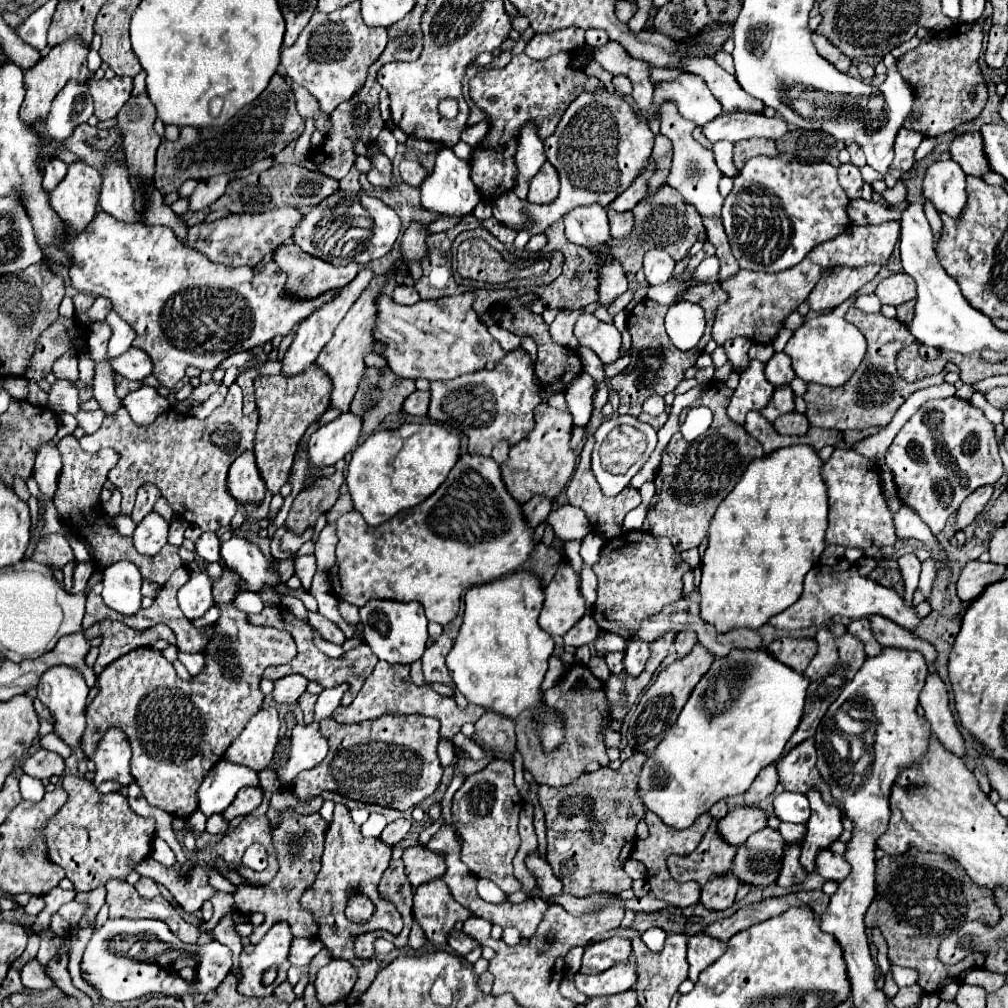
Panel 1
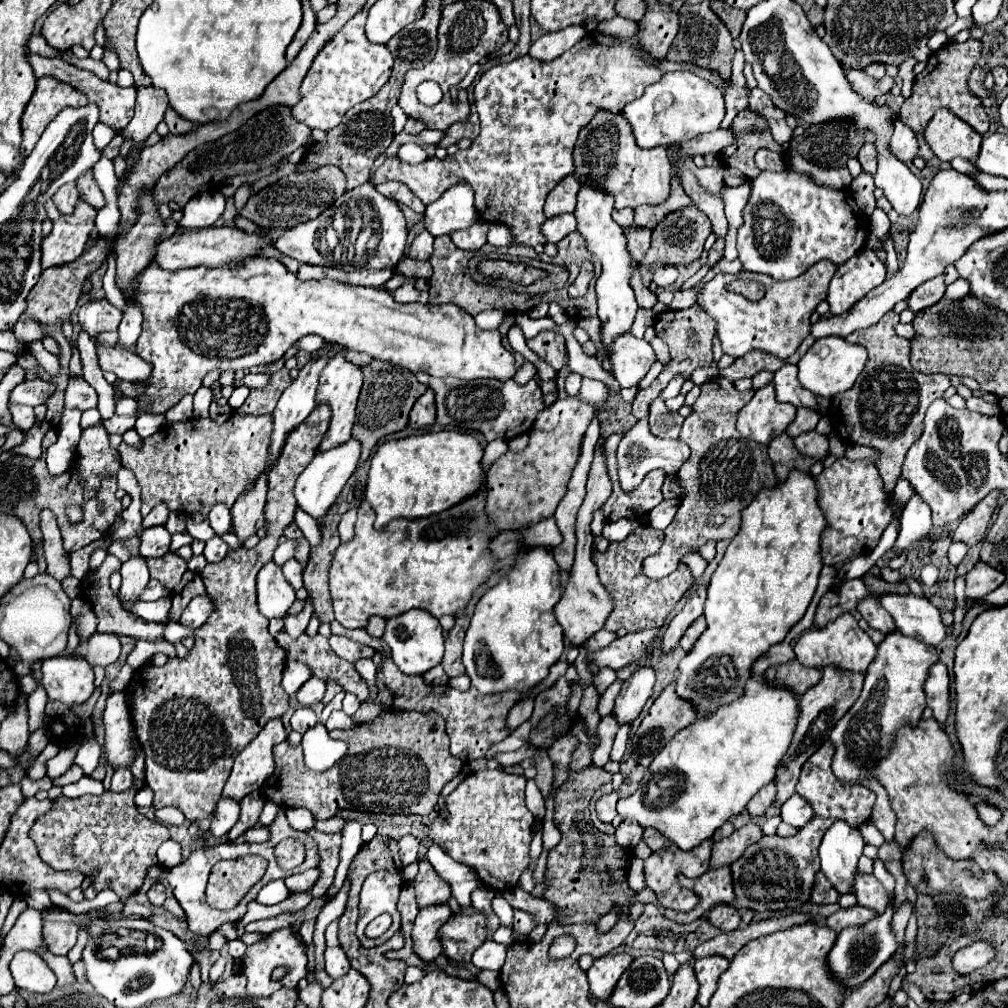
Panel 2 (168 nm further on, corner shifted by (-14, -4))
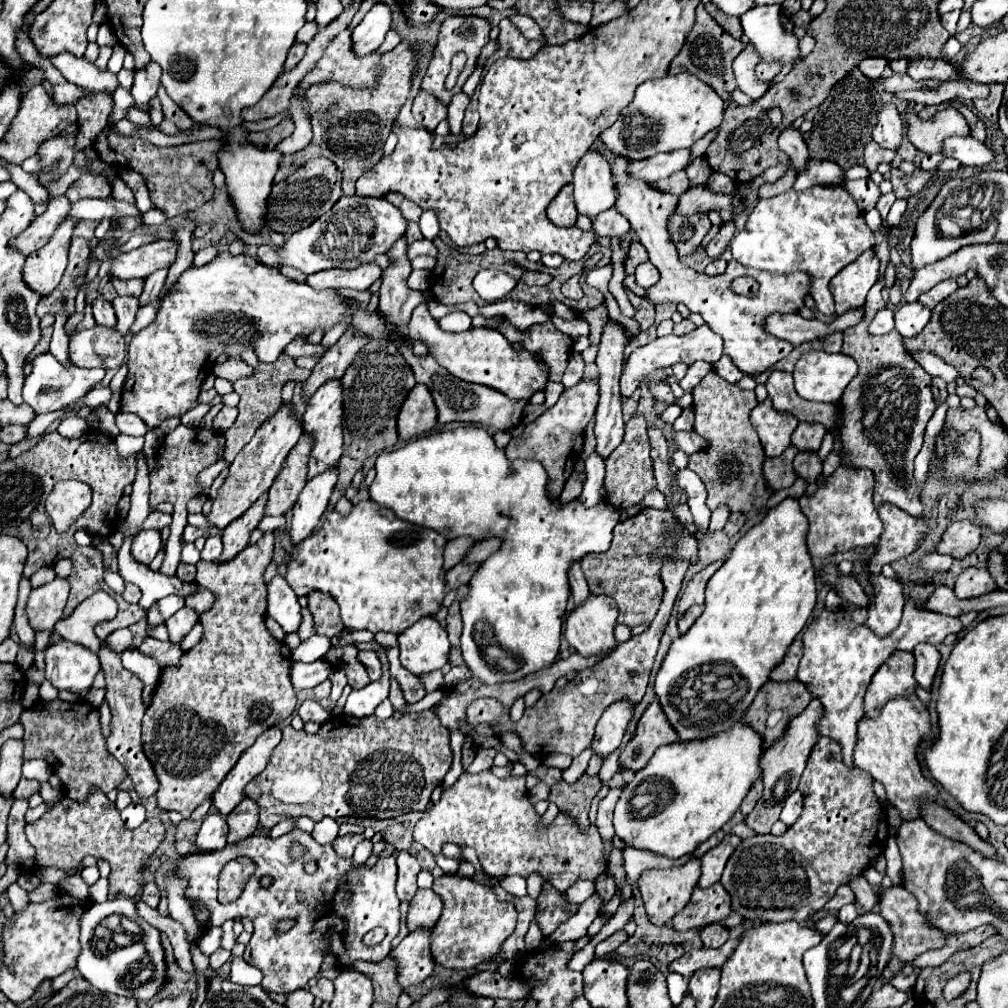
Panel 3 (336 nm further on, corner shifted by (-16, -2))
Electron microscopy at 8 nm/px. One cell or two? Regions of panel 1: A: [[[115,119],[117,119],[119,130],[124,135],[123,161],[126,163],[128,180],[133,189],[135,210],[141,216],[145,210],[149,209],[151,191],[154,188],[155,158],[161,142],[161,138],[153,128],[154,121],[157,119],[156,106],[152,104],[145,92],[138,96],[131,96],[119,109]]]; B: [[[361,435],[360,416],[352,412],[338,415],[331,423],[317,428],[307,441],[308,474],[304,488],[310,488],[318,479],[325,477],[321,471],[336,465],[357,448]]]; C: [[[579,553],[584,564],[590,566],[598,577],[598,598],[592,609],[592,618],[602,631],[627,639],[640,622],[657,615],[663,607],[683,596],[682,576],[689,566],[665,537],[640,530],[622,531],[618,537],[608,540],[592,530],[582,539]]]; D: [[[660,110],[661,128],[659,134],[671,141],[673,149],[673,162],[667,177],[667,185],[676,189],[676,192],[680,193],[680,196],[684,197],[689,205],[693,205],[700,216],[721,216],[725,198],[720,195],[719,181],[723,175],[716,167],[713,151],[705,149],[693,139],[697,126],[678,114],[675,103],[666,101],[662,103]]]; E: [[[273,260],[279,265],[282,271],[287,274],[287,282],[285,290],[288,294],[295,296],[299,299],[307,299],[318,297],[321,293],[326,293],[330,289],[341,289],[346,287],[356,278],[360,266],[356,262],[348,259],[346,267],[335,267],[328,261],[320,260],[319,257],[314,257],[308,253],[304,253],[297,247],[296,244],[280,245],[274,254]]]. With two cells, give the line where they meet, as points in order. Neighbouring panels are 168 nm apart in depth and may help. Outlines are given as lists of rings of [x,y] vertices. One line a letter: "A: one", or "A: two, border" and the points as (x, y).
A: one
B: one
C: two, border (607, 539), (599, 551), (597, 561), (592, 567)
D: one
E: one

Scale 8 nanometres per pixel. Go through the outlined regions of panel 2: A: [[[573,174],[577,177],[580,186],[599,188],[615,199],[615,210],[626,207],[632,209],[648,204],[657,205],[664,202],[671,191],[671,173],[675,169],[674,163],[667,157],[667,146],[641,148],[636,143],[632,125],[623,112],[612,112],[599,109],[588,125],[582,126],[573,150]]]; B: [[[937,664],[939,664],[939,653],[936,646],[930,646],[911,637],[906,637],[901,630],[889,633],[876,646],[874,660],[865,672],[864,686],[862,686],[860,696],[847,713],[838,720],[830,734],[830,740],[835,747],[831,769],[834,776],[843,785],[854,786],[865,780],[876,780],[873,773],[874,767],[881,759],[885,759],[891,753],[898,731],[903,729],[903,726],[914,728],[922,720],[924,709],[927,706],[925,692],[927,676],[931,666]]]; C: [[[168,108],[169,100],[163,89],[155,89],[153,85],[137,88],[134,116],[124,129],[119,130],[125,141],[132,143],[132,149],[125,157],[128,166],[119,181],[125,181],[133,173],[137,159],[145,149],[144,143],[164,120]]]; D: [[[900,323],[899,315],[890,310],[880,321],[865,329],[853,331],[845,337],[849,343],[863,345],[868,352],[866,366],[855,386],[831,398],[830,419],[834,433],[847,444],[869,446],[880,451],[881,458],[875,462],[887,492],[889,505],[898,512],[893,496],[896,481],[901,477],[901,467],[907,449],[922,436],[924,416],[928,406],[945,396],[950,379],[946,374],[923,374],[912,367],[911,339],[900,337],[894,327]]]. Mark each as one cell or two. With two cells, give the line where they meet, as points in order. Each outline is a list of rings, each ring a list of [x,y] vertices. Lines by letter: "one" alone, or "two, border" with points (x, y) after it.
A: one
B: one
C: one
D: one

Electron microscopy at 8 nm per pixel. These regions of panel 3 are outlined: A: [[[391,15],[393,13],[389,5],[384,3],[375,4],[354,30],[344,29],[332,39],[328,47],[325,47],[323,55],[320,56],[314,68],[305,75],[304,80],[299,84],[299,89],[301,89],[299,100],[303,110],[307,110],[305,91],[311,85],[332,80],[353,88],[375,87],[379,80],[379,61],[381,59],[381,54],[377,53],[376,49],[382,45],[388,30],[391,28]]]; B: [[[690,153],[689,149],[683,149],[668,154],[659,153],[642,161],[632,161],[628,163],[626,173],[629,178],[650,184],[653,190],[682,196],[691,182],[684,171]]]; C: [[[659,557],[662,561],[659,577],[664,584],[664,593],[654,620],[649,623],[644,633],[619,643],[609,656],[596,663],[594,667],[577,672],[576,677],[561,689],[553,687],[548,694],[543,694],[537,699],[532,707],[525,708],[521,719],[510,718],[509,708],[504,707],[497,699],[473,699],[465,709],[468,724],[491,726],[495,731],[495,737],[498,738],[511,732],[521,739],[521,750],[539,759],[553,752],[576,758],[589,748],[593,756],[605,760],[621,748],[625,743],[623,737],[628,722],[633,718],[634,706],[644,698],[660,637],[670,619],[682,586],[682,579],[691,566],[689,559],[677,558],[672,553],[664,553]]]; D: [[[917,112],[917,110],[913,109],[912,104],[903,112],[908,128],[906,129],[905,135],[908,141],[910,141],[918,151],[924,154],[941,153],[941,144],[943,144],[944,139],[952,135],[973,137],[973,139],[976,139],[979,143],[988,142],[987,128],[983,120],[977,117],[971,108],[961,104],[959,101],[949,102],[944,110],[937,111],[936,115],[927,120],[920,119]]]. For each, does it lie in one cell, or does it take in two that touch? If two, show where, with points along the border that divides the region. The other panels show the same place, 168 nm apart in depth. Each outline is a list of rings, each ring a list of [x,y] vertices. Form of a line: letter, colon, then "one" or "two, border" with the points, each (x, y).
A: two, border (351, 30), (351, 50), (355, 54), (364, 55), (372, 51), (375, 52)
B: two, border (683, 170), (672, 172), (663, 178), (649, 183)
C: two, border (633, 706), (627, 701), (612, 703), (600, 715), (595, 724), (589, 747)
D: two, border (948, 106), (953, 107), (963, 117), (969, 127), (969, 136)

